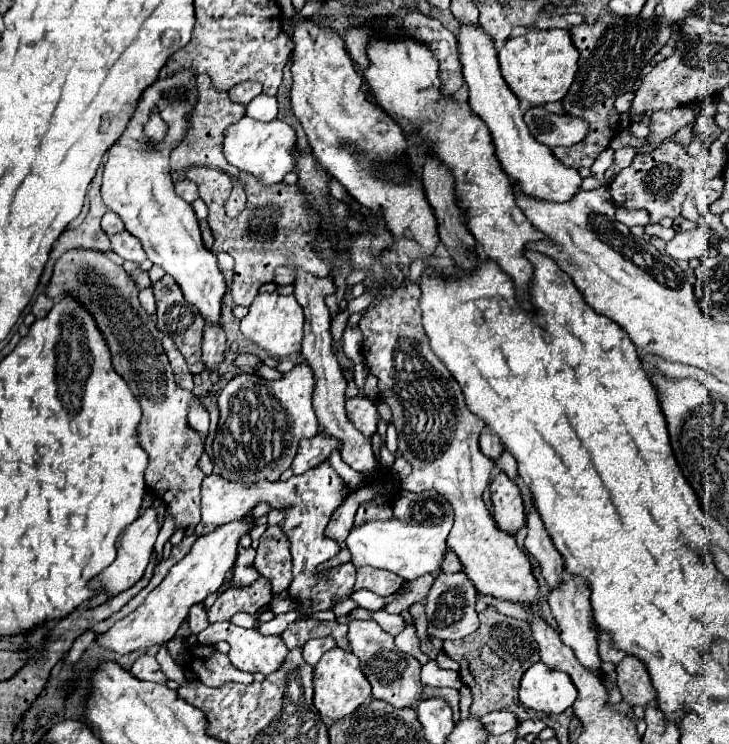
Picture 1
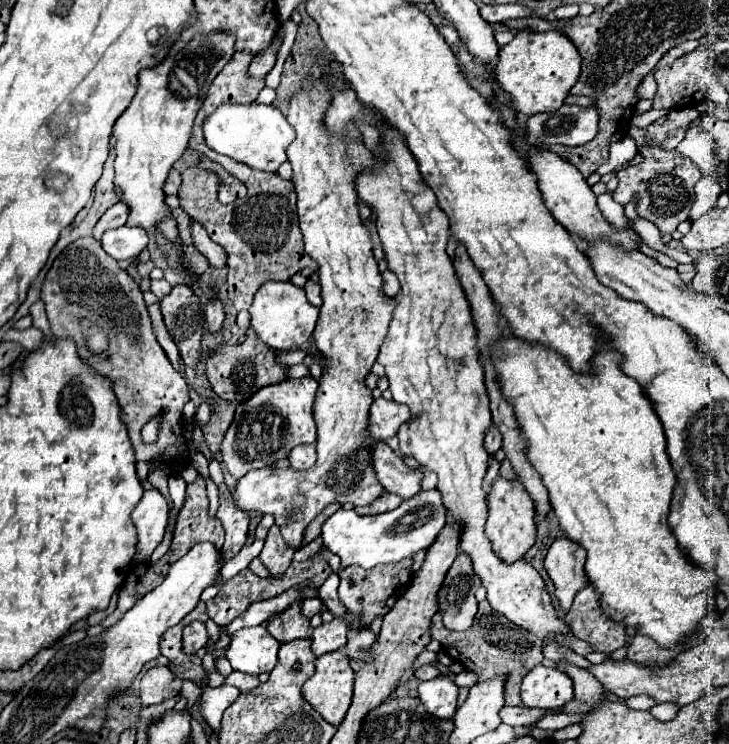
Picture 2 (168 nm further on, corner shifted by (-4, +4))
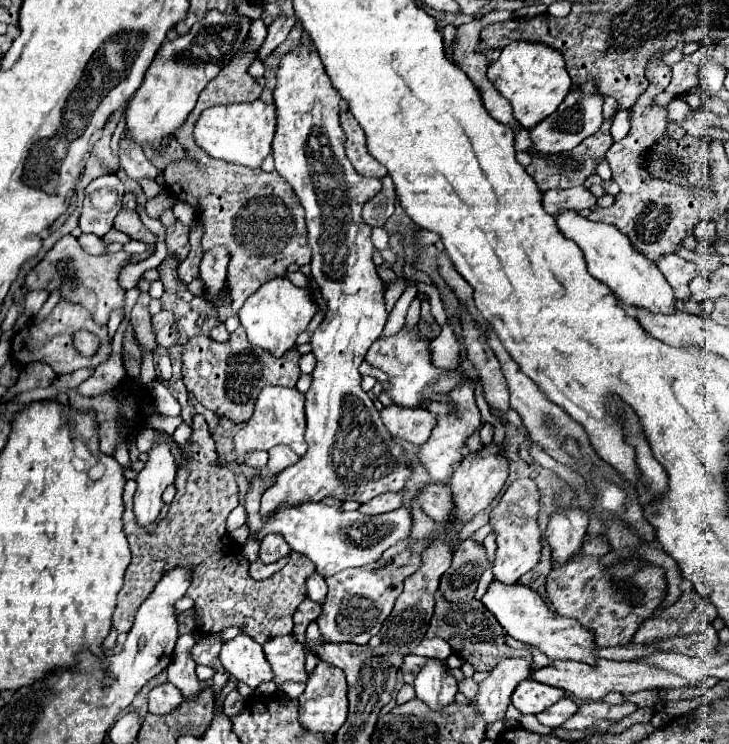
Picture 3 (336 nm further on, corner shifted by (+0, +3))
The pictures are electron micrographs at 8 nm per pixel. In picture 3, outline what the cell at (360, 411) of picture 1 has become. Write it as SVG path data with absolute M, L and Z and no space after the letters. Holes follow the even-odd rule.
M397 405L385 407L381 411L381 419L393 437L413 445L423 445L437 423L437 417L425 409L401 409Z

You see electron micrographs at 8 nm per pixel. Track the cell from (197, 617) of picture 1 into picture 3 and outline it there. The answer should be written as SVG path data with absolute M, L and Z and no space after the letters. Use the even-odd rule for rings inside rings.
M191 633L179 635L173 661L167 667L167 679L181 691L181 695L187 701L195 701L199 693L203 691L203 685L199 683L195 675L195 661L189 657L189 649L195 645L195 639Z

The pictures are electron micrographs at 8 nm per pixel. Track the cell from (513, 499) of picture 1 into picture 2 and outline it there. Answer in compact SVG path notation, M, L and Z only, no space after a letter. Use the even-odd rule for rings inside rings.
M497 478L487 494L489 502L489 518L485 526L485 534L493 542L493 550L497 550L497 556L503 562L515 562L515 558L523 558L525 552L535 542L535 514L533 514L533 500L529 494L525 494L523 486L513 480Z

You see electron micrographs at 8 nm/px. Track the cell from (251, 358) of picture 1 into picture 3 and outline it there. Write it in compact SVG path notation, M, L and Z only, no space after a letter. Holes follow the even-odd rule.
M239 327L229 335L229 341L217 343L209 337L191 337L183 347L181 375L187 391L207 409L233 423L245 423L253 415L257 395L267 385L295 387L299 371L299 351L293 347L283 357L273 357L261 347L253 347L245 339L245 329Z

